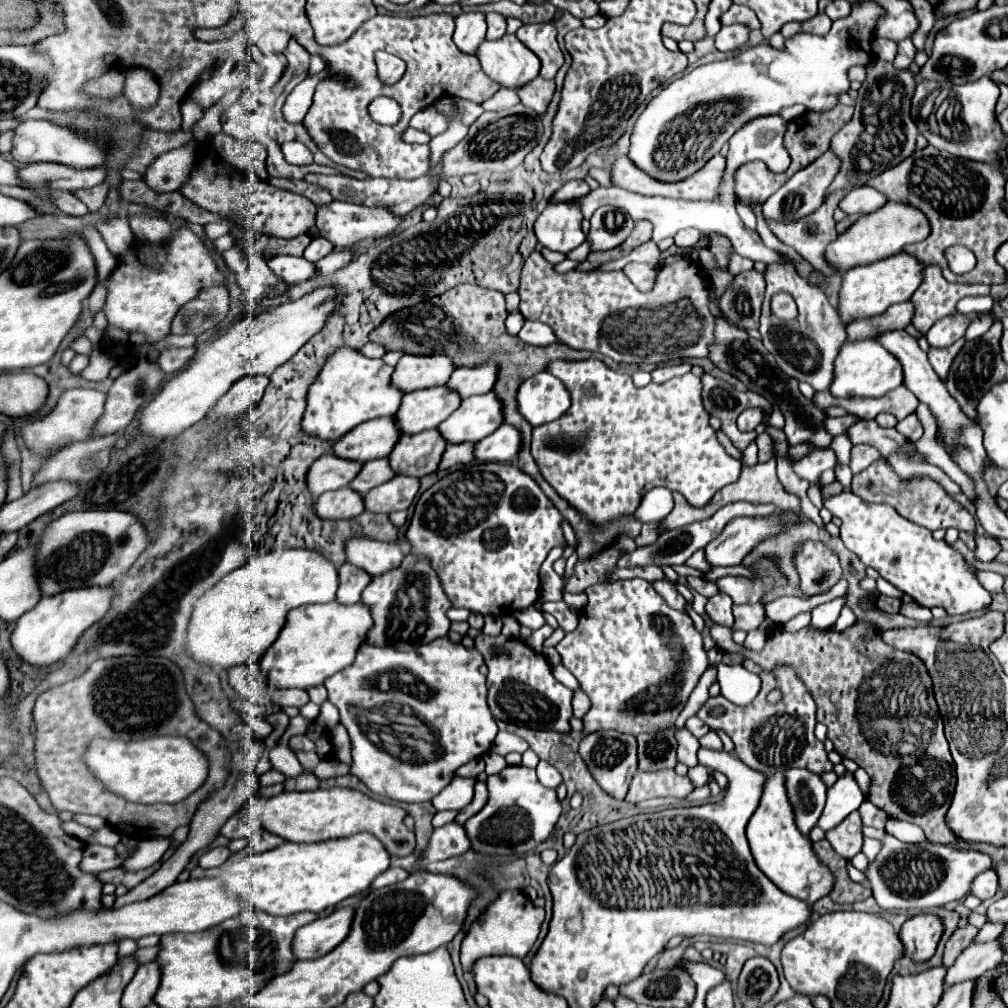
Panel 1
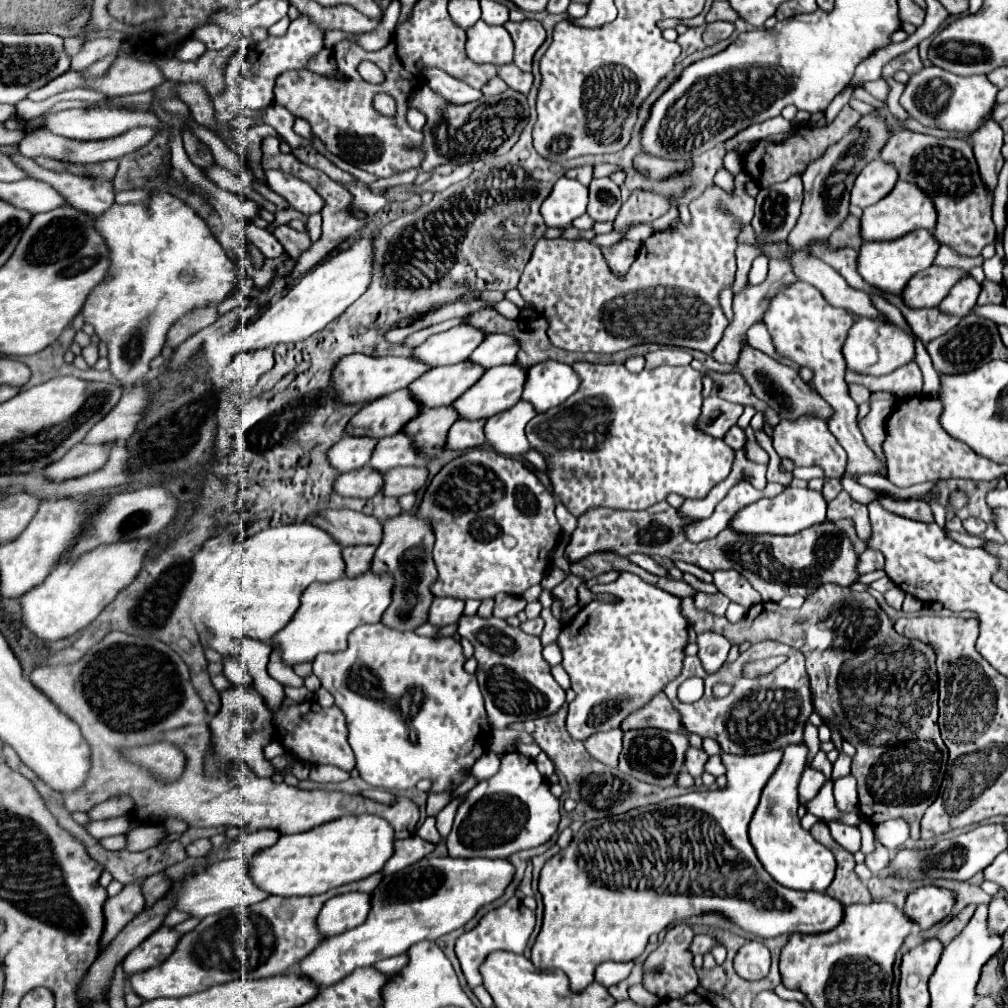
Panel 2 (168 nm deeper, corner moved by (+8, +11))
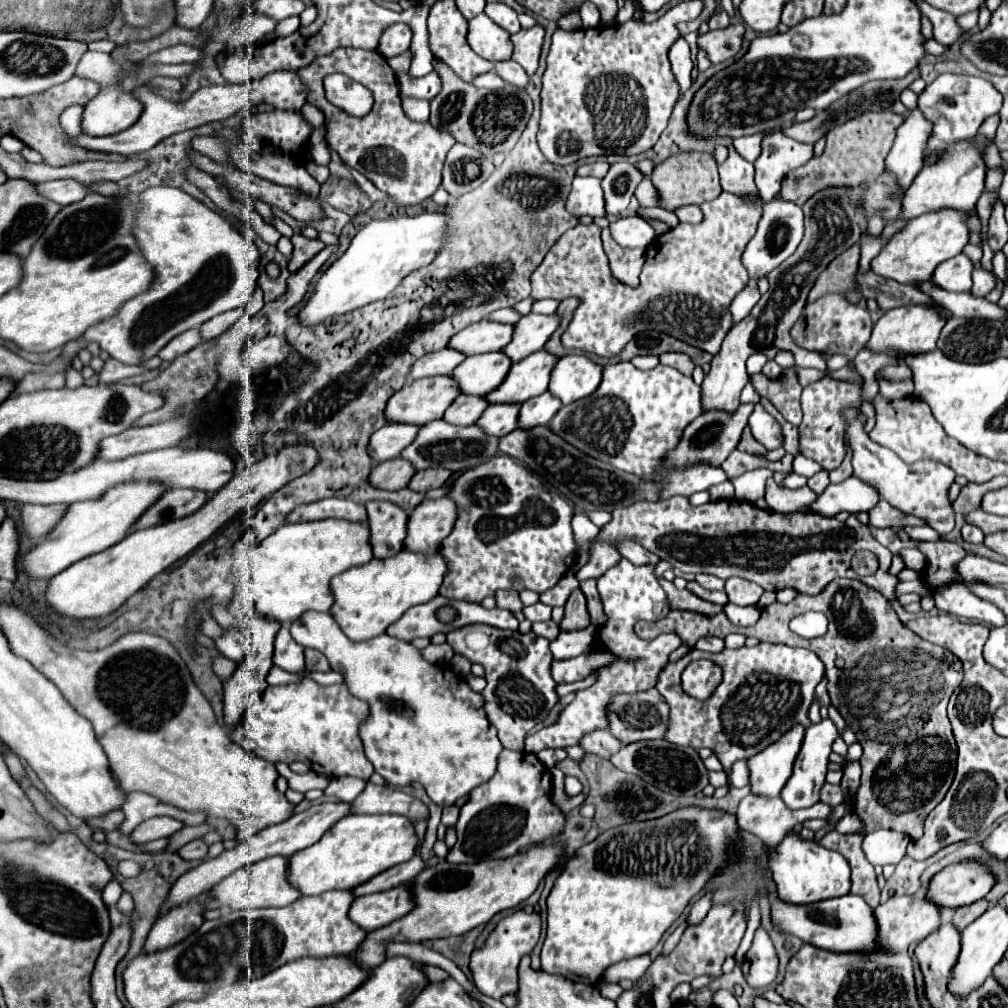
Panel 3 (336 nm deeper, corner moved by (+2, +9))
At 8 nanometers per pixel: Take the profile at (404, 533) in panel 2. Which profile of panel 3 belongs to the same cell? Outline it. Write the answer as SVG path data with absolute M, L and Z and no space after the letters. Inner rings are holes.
M424 498L410 514L408 538L404 542L404 548L424 554L436 552L442 540L452 532L456 520L458 506L452 498Z

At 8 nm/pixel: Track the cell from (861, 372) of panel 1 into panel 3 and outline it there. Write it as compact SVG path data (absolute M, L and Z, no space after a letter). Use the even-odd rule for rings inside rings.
M910 304L910 306L900 306L894 310L888 310L872 330L872 338L868 342L870 350L876 352L886 352L894 360L904 354L924 354L930 350L936 350L936 340L940 336L942 326L948 322L946 316L942 316L940 306L928 306L928 304Z

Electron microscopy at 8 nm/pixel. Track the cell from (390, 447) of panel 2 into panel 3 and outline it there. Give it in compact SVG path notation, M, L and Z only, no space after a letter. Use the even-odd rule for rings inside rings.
M434 420L418 432L418 438L402 452L402 458L414 462L418 470L424 468L448 468L454 472L466 472L492 456L498 454L498 442L500 438L484 434L482 428L478 426L454 426L444 420Z

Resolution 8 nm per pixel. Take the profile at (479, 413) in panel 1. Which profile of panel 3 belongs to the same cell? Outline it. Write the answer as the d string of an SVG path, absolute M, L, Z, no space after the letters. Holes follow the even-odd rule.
M544 348L526 356L524 360L512 364L506 380L500 388L490 392L486 400L490 404L510 404L510 402L526 402L548 390L550 372L558 356L546 352Z

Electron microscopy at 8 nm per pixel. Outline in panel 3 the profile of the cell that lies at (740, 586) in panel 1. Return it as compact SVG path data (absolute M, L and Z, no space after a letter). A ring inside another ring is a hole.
M728 578L726 580L726 594L730 598L730 602L738 604L738 606L750 606L756 604L762 596L762 588L754 582L742 580L742 578Z

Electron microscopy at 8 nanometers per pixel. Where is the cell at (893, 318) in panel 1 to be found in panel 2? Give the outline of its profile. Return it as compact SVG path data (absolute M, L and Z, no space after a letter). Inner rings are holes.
M930 266L924 272L918 272L900 296L904 296L908 308L930 308L936 306L962 276L962 270Z

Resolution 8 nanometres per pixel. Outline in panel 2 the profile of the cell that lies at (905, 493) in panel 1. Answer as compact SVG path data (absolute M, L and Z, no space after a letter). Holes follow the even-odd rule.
M878 490L878 492L880 492L878 500L888 512L894 512L894 514L900 514L900 516L906 516L912 520L920 520L920 522L934 522L932 510L926 502L922 502L922 500L892 500L882 490Z

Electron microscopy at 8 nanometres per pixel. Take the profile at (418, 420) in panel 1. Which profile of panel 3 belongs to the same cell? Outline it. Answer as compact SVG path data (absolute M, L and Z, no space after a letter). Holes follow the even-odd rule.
M486 352L468 356L452 376L458 380L462 394L486 396L504 382L510 366L512 360L504 352Z

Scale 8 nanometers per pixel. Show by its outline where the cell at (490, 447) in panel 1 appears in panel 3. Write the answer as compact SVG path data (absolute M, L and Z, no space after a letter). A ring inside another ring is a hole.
M544 392L536 398L530 398L522 404L520 418L518 418L518 428L534 428L534 426L544 426L554 418L554 414L562 408L560 398L554 398L550 392Z

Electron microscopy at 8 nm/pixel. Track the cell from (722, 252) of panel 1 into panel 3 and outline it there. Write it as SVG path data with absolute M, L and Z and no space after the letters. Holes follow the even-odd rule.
M722 192L716 200L704 202L704 222L702 224L680 224L678 228L668 230L662 234L662 242L656 246L656 258L646 258L642 274L640 274L640 286L632 288L622 282L618 282L610 266L606 262L606 254L602 250L600 240L600 228L596 224L578 224L550 248L544 262L534 270L532 274L532 298L556 298L564 300L570 296L582 298L584 302L574 312L574 318L568 326L568 330L562 334L562 344L572 350L592 352L604 358L618 356L624 346L644 330L662 330L678 340L690 342L692 346L706 350L710 354L716 354L720 350L720 344L724 336L728 334L732 326L732 318L728 312L730 302L738 292L746 288L748 272L742 266L742 252L750 238L756 234L758 220L762 216L762 204L748 206L742 198Z

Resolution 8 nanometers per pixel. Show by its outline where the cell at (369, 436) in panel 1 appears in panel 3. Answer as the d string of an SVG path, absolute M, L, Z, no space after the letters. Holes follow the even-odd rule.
M452 376L418 378L404 384L404 388L388 400L386 418L392 422L426 424L442 418L460 394L460 386Z

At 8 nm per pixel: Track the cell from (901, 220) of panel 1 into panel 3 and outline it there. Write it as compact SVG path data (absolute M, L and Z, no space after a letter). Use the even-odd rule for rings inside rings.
M968 140L958 142L946 154L942 154L942 158L938 158L934 164L924 166L920 174L914 178L910 188L904 192L900 220L912 220L916 216L942 208L972 212L976 208L980 194L984 192L984 178L986 178L986 162L982 150Z

